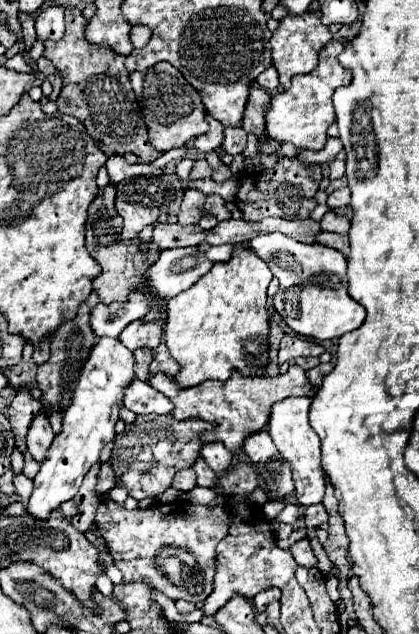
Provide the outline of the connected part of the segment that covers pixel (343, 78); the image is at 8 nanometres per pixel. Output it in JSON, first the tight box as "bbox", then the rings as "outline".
{"bbox":[265,39,351,151],"outline":[[[333,39],[319,53],[317,69],[305,75],[295,75],[291,87],[279,91],[271,97],[271,105],[265,109],[265,135],[275,141],[291,141],[297,151],[311,149],[319,151],[327,139],[327,127],[335,121],[335,111],[331,105],[331,95],[337,87],[351,81],[351,71],[343,69],[337,61],[337,55],[343,51],[345,43]]]}

